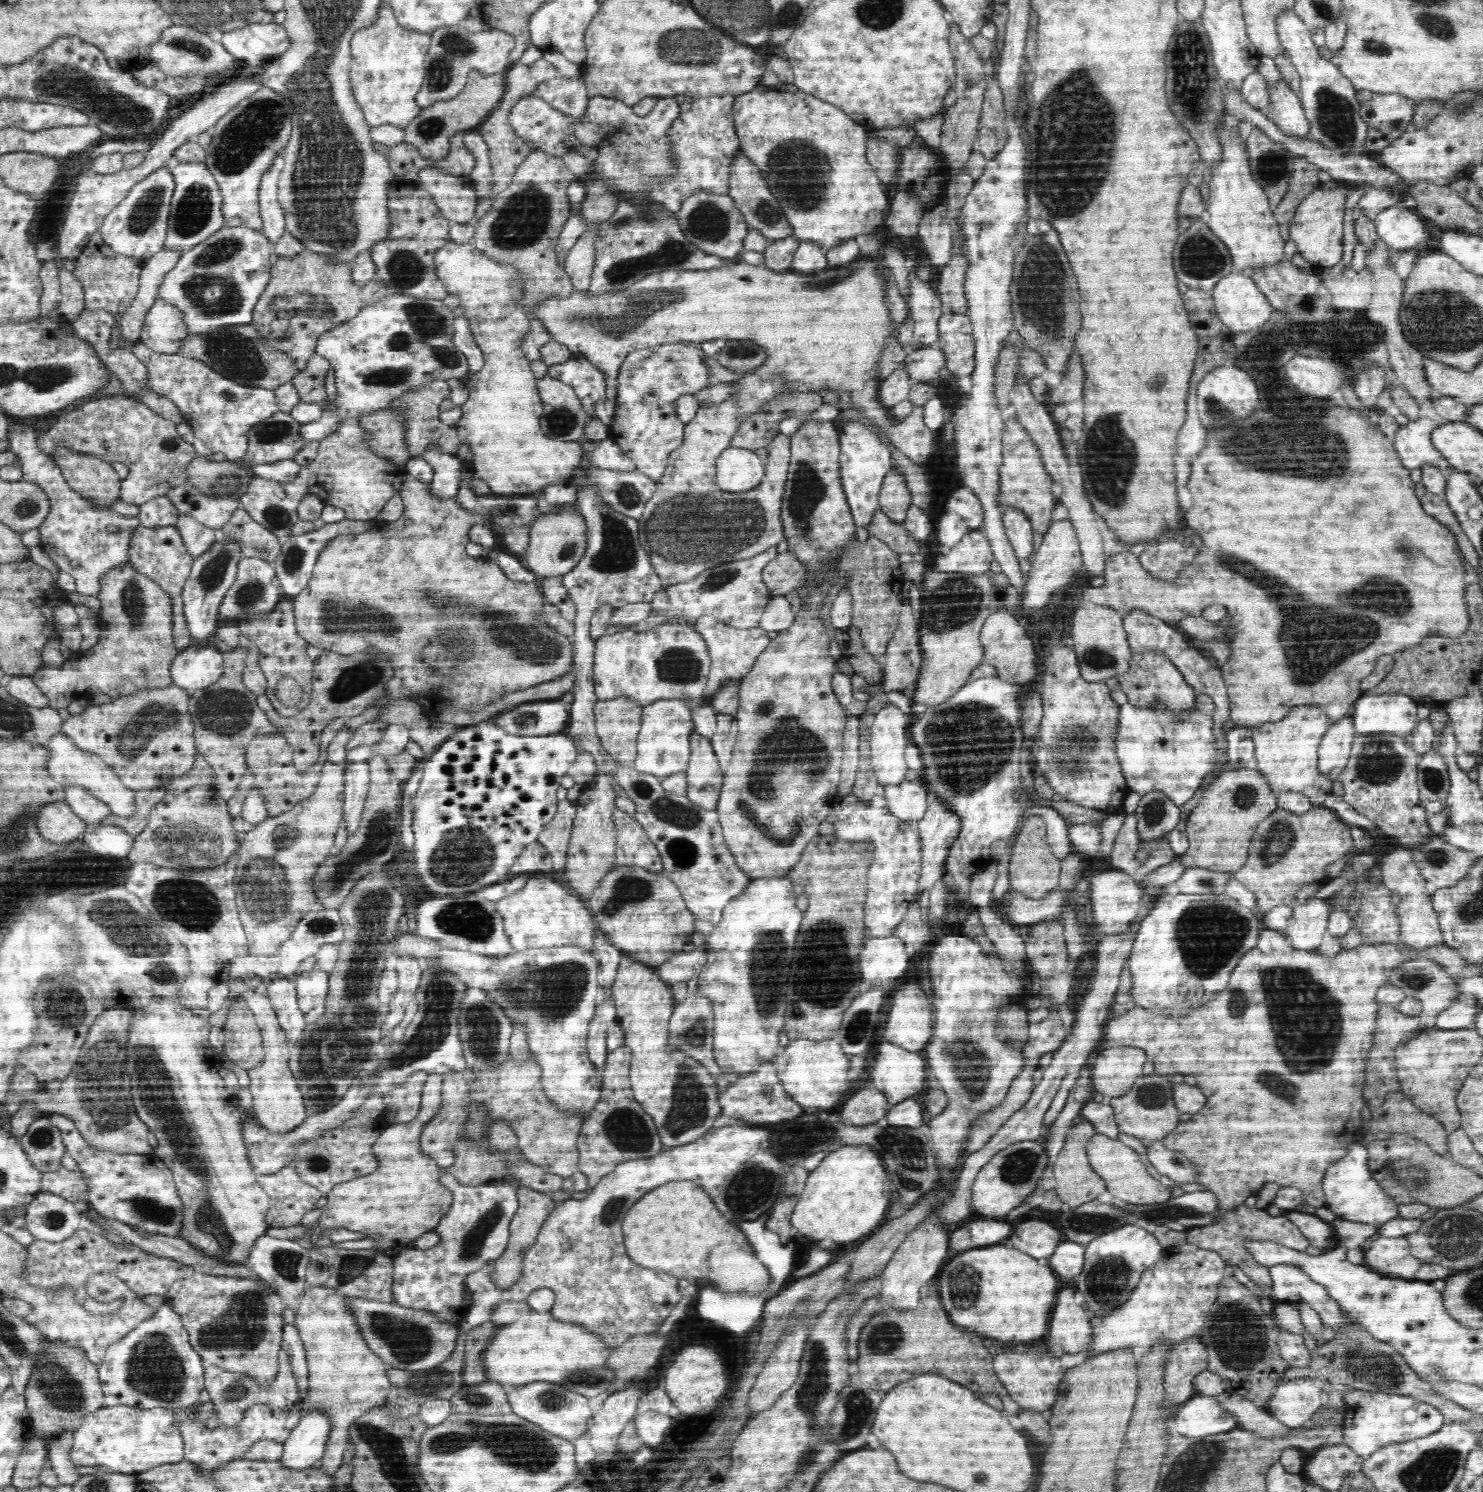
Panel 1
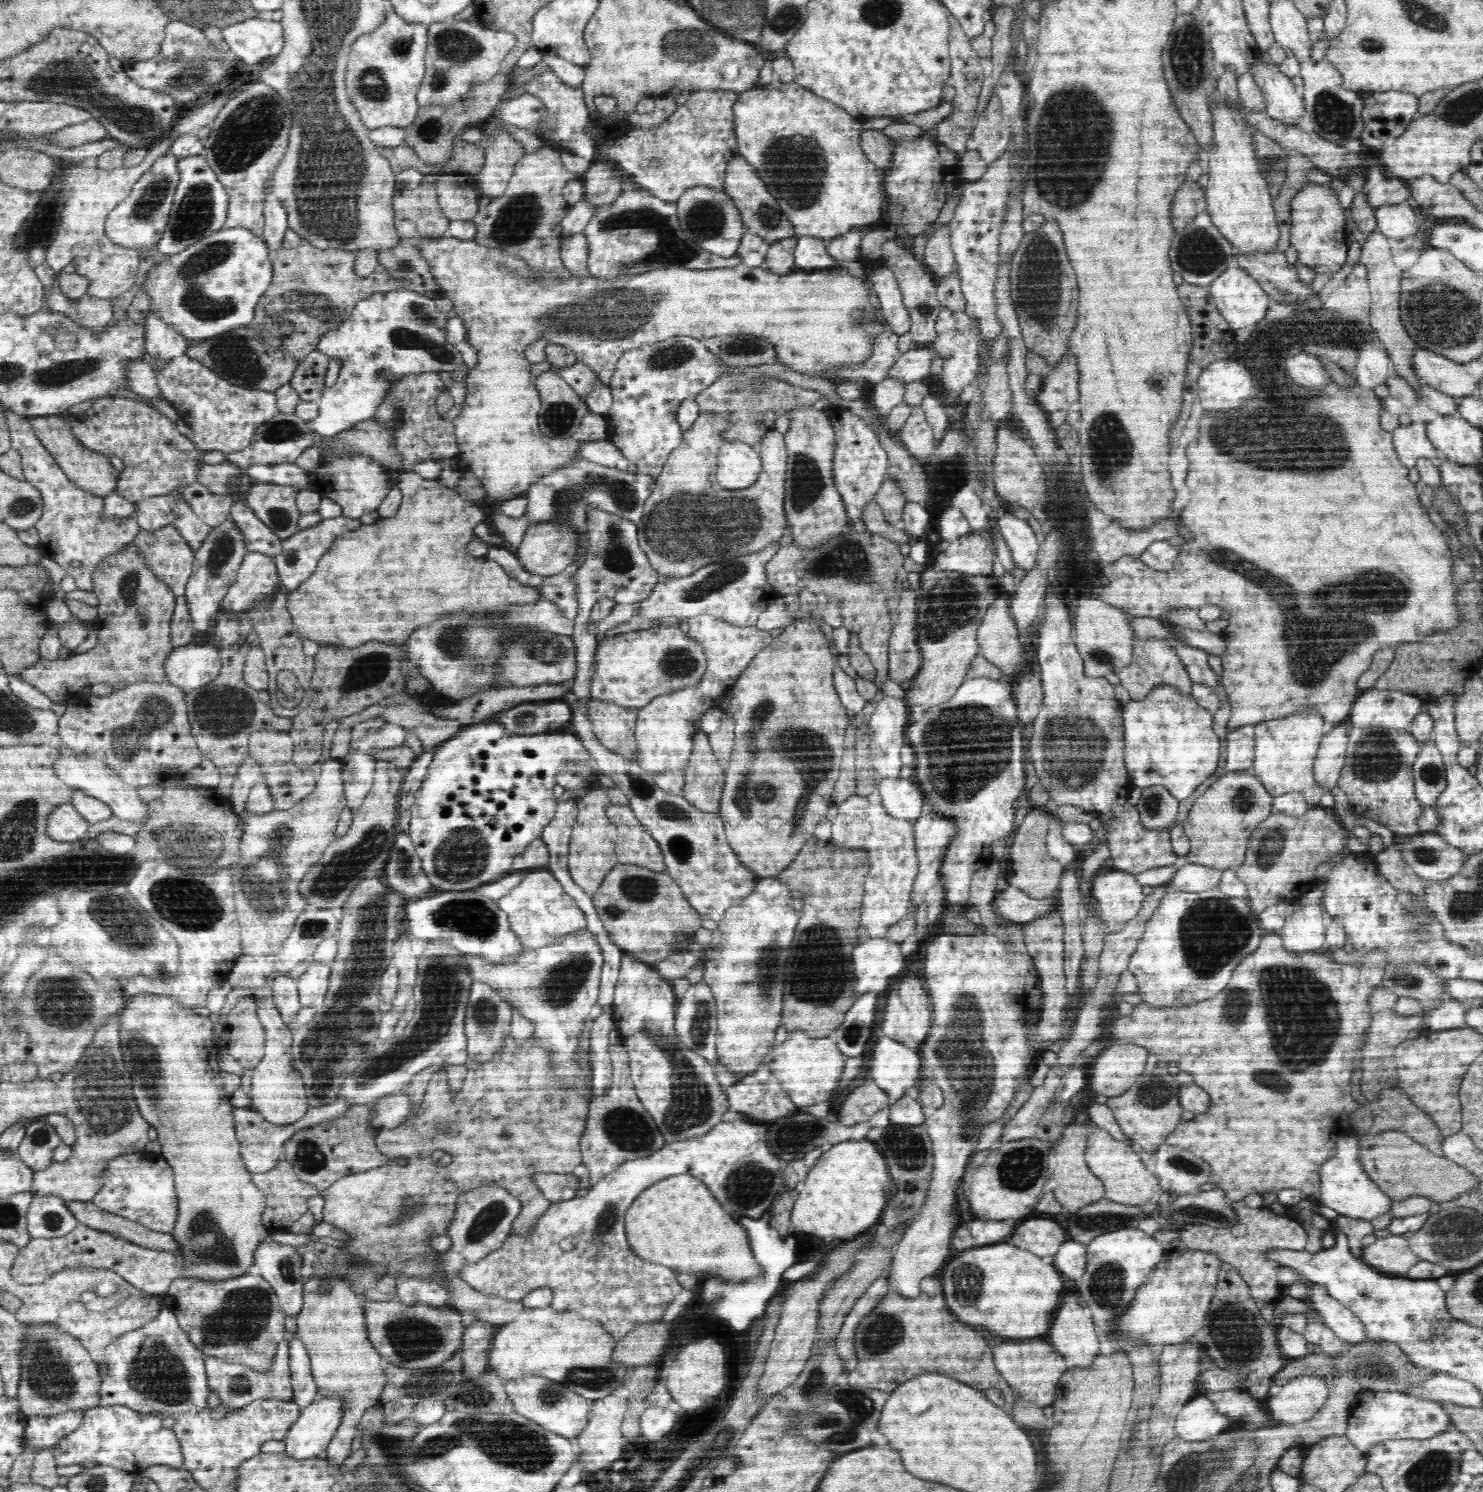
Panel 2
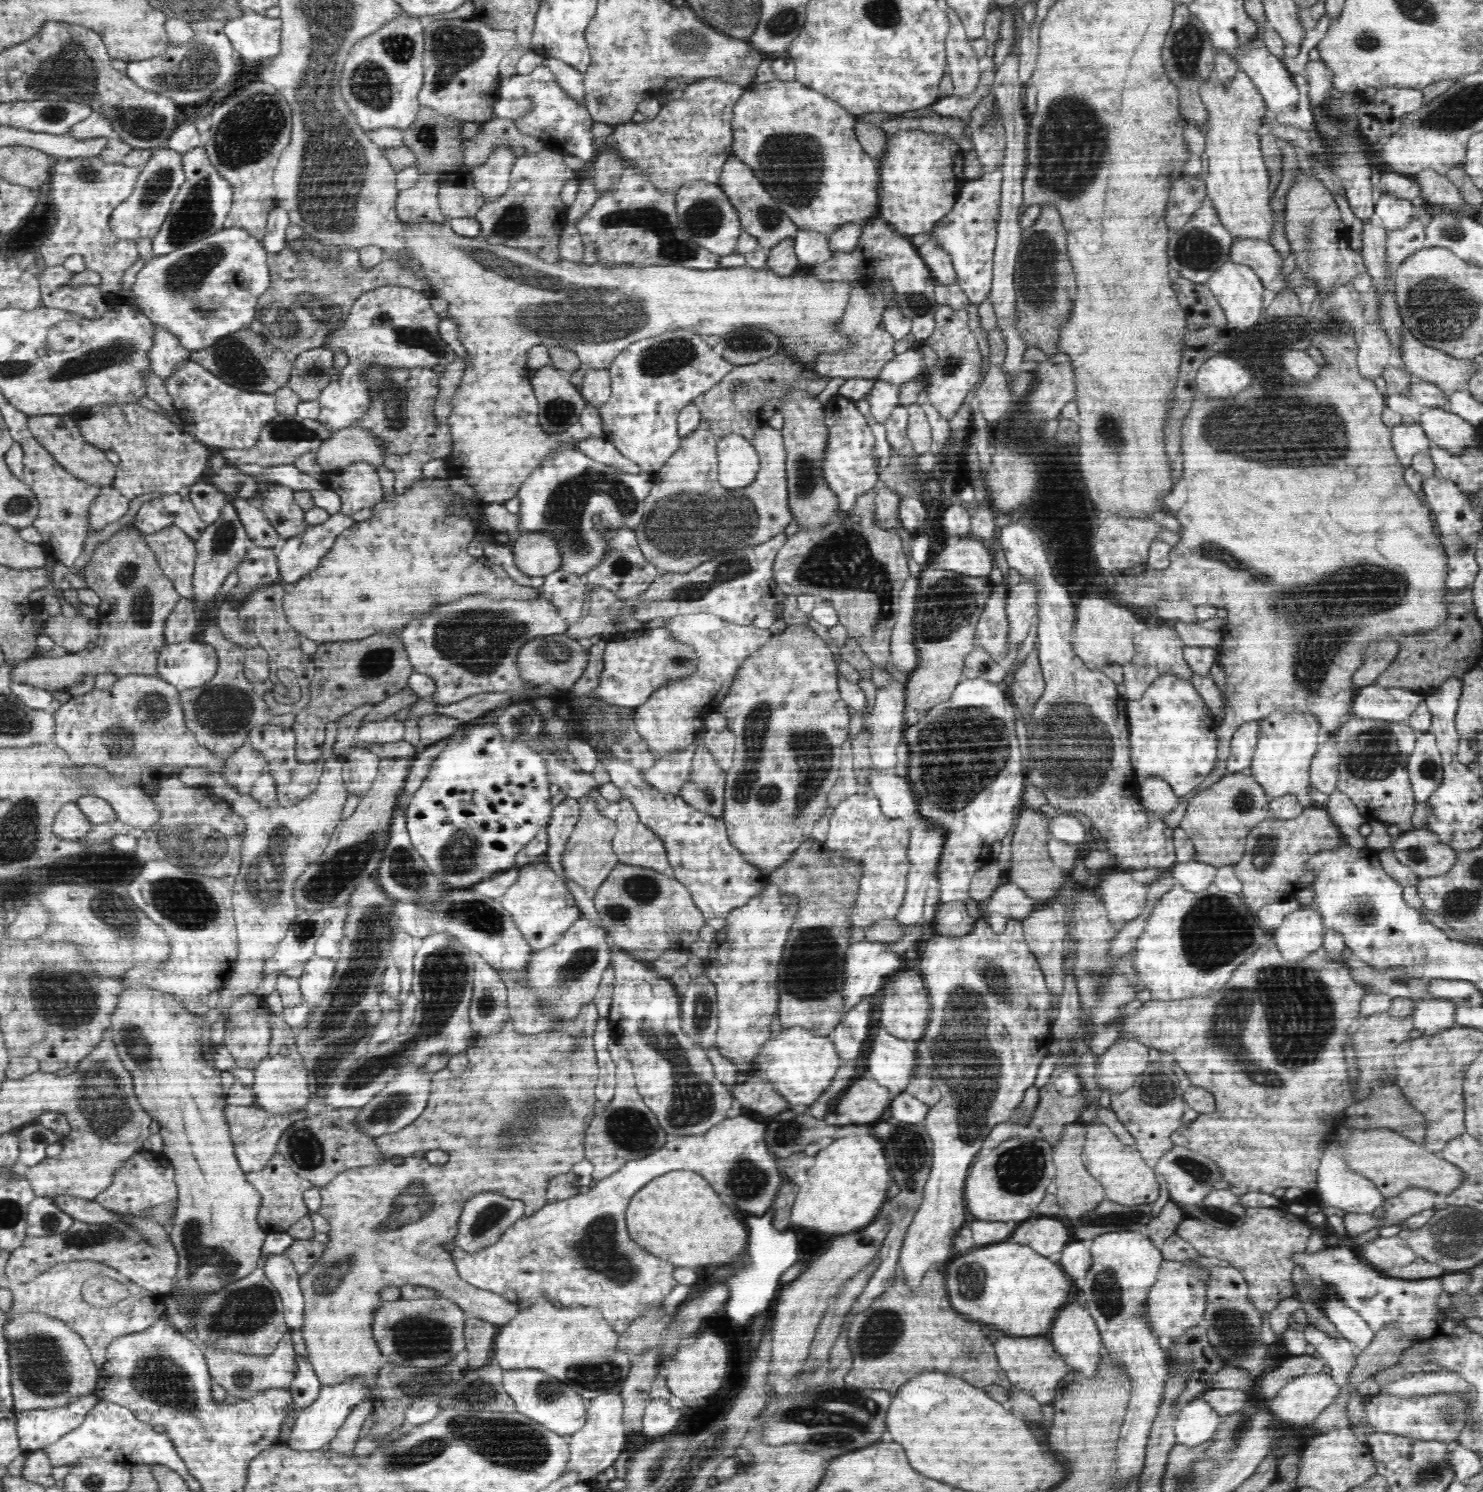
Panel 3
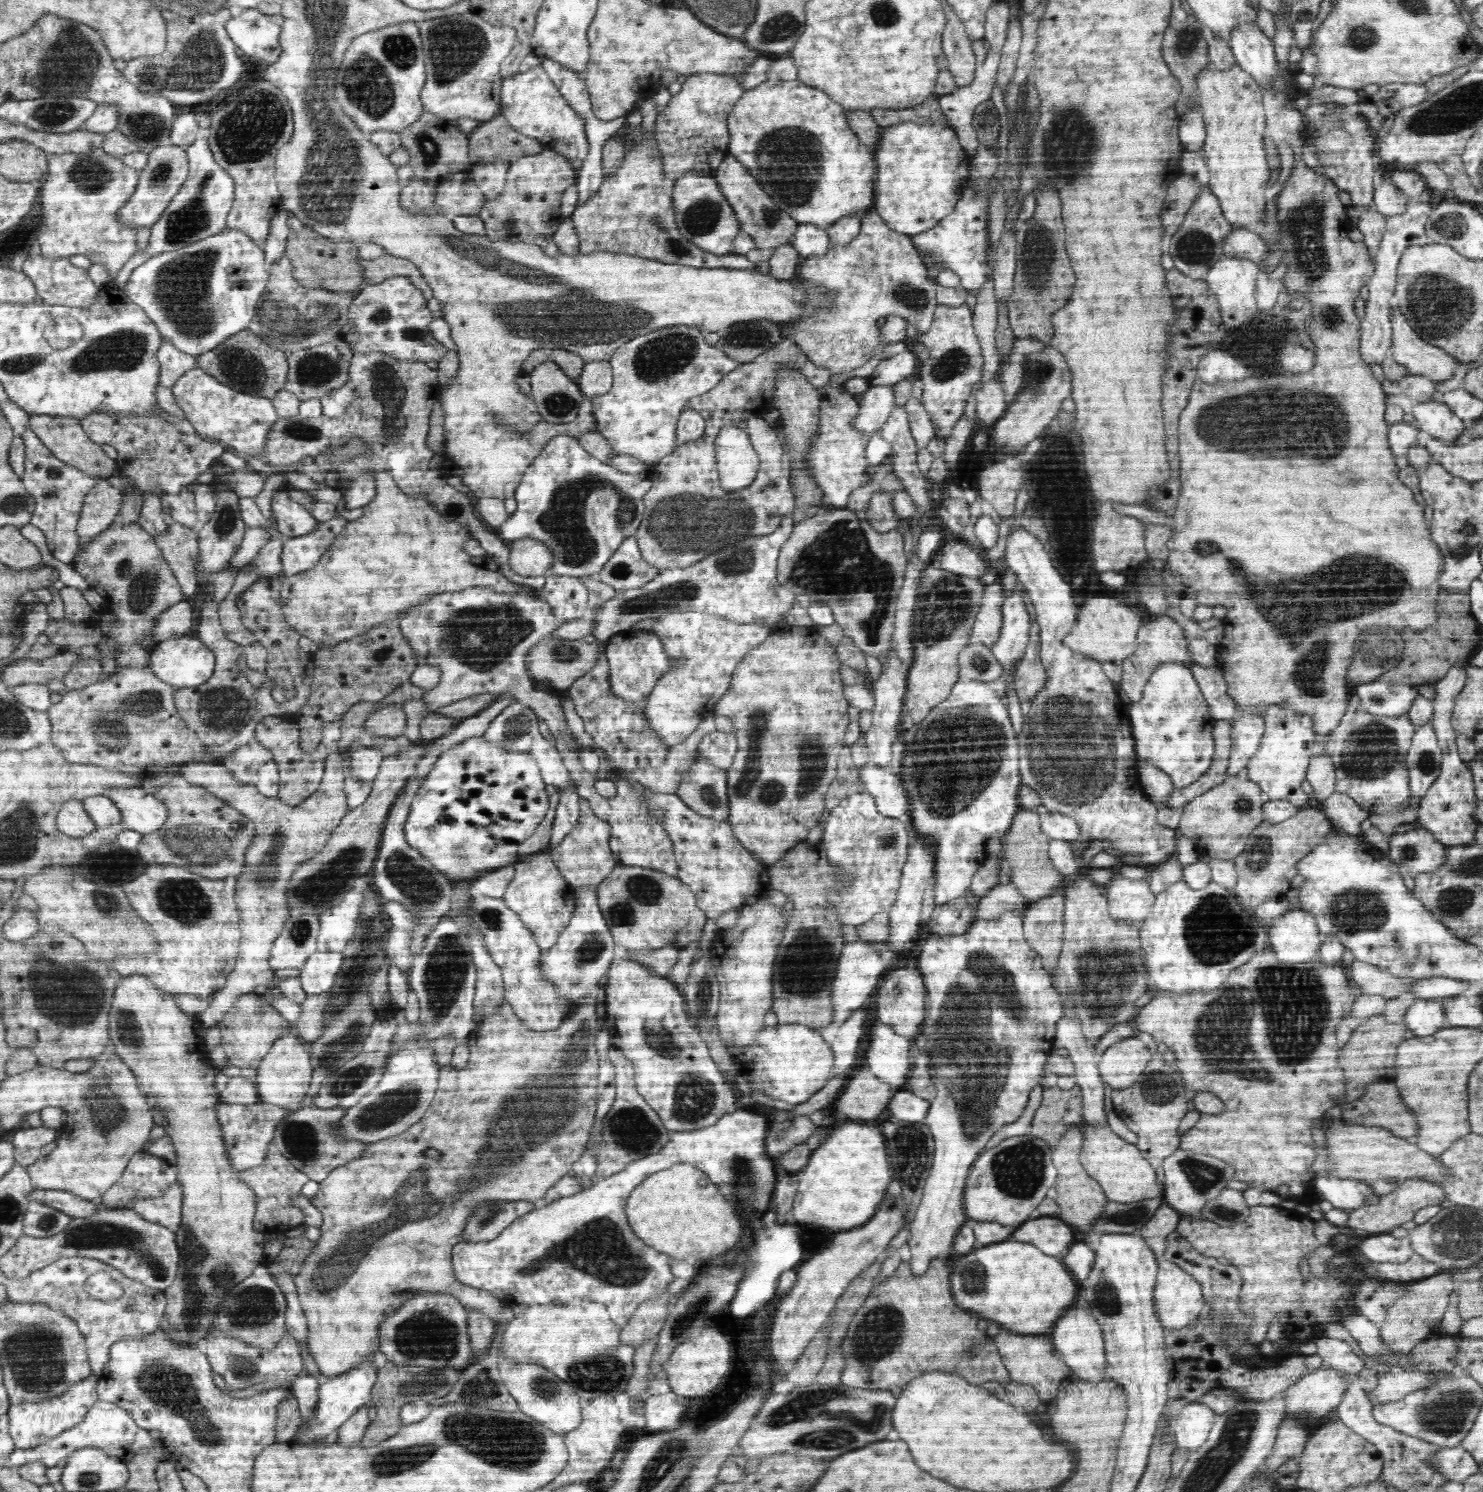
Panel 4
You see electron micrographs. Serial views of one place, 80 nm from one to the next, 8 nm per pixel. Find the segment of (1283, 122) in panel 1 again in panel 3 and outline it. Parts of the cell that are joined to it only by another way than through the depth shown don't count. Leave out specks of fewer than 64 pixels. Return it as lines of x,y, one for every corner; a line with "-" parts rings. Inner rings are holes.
1258,37
1239,47
1236,58
1242,70
1251,78
1265,101
1267,108
1276,114
1296,110
1299,92
1292,75
1280,59
1276,59

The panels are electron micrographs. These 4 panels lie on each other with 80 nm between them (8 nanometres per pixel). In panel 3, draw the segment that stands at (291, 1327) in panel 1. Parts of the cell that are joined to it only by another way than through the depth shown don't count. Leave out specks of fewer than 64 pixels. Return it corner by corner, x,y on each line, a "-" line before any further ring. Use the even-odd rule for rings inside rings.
298,1356
298,1372
288,1388
291,1391
292,1404
298,1410
309,1407
318,1398
322,1387
309,1357

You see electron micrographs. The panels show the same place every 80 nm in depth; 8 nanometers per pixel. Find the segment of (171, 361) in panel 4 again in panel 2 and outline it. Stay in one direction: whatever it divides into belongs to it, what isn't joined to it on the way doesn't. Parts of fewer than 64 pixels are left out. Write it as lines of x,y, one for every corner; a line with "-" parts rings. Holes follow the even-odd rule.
148,313
146,322
145,351
154,360
156,369
162,369
168,361
184,355
187,352
188,341
168,325
160,320
156,313

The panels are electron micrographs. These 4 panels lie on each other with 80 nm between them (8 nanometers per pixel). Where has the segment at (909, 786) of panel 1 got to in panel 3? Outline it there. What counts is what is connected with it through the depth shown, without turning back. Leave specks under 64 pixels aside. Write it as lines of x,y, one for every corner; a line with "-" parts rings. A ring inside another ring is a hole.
870,770
869,788
880,803
882,813
890,818
902,818
916,814
916,797
908,790
908,780
895,771
-
894,774
894,776
892,776

